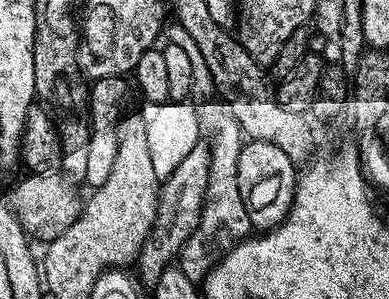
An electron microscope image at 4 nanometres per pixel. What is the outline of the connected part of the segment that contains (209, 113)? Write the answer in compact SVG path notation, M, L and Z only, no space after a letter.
M222 101L203 102L197 108L198 125L203 132L210 134L208 146L210 148L210 164L208 165L208 189L202 202L199 227L190 235L189 241L183 245L177 256L177 266L181 267L184 276L195 281L205 280L206 275L212 270L216 255L206 248L207 227L214 227L214 239L218 243L233 245L249 236L252 228L248 209L244 209L244 197L240 197L240 181L238 180L238 162L244 146L244 134L236 117Z

